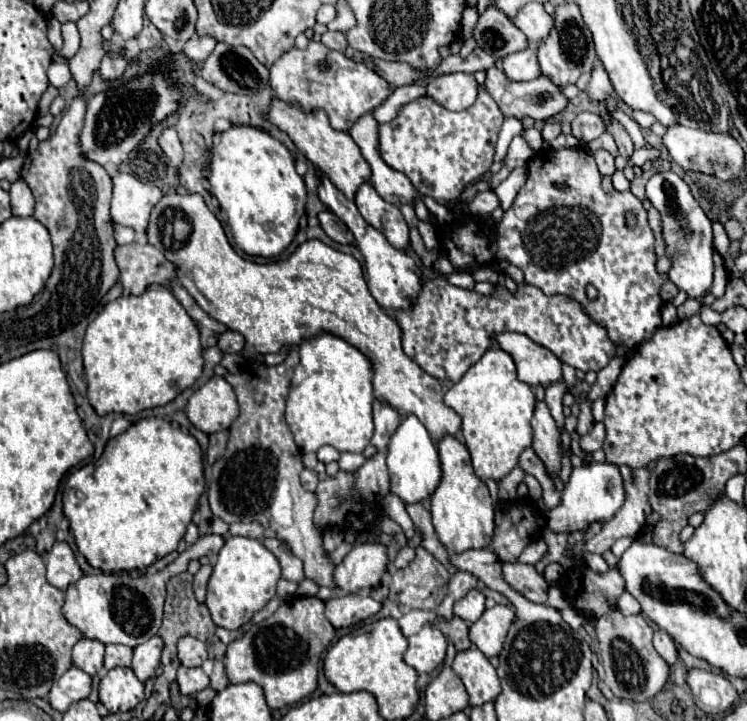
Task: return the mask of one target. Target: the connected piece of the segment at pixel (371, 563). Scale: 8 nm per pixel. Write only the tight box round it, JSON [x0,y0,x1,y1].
[333,543,387,593]

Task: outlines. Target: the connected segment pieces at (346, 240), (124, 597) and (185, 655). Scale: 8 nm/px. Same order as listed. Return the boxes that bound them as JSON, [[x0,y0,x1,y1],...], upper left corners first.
[[319,211,353,245],[63,535,227,647],[177,637,207,667]]

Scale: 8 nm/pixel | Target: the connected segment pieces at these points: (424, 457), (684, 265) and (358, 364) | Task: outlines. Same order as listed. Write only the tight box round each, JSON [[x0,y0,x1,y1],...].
[[387,417,439,503],[647,171,713,297],[287,333,373,453]]

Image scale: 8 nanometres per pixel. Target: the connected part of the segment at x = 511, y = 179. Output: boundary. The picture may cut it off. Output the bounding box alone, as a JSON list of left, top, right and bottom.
[495,167,527,211]

